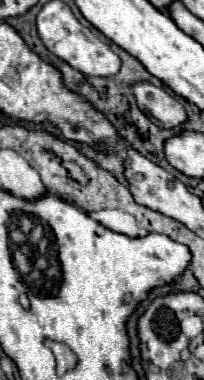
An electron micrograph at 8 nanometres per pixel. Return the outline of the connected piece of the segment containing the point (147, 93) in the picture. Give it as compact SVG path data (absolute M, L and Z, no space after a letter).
M135 82L133 94L137 98L137 106L141 108L141 112L155 118L157 124L163 128L173 128L187 120L185 108L163 88L153 86L151 82Z

